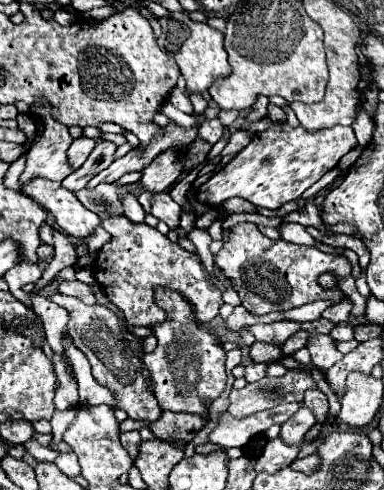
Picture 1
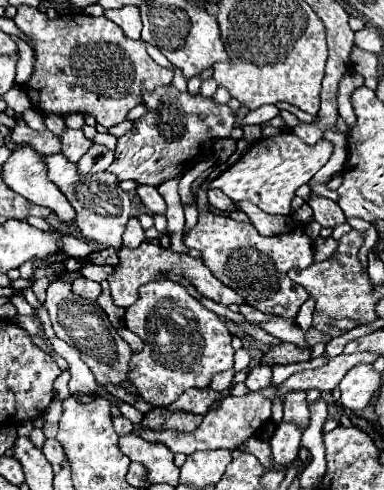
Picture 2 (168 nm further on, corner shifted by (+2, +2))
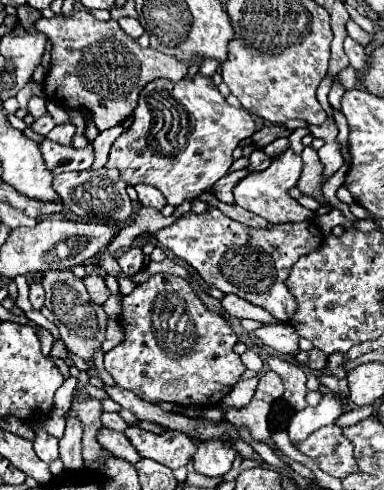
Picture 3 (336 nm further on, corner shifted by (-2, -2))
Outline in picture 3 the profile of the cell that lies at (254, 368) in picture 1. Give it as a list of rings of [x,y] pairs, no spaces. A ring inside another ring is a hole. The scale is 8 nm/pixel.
[[[266,372],[266,374],[260,378],[260,384],[258,384],[258,388],[256,388],[254,398],[272,404],[272,402],[278,400],[282,394],[284,394],[284,384],[282,384],[282,380],[276,376],[276,372]]]

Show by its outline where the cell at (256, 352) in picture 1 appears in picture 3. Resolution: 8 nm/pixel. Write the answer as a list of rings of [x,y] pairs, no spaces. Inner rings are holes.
[[[312,348],[310,352],[298,352],[296,354],[296,360],[306,366],[306,368],[312,368],[312,370],[324,370],[328,366],[328,356],[324,356],[324,352]]]

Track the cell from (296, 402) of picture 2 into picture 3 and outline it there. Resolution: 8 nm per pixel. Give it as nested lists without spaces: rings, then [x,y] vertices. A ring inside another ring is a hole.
[[[270,356],[268,358],[268,366],[270,366],[270,370],[272,372],[276,372],[280,378],[282,378],[282,382],[284,382],[284,400],[288,402],[288,404],[292,404],[296,410],[302,410],[304,406],[308,406],[306,404],[306,392],[308,392],[308,388],[306,388],[306,374],[304,374],[304,370],[300,368],[300,366],[296,366],[296,364],[290,364],[290,362],[286,362],[286,360],[280,360],[280,358],[276,358],[276,356]]]

